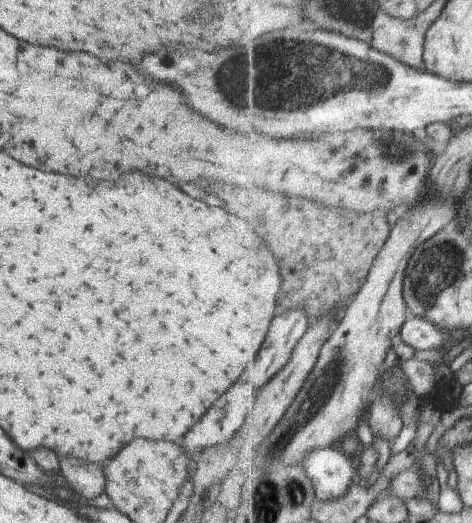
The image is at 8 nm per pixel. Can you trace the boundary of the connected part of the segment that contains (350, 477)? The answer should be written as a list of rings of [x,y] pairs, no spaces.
[[[339,445],[316,448],[306,456],[302,468],[320,500],[342,498],[357,480],[356,459],[350,458]]]

